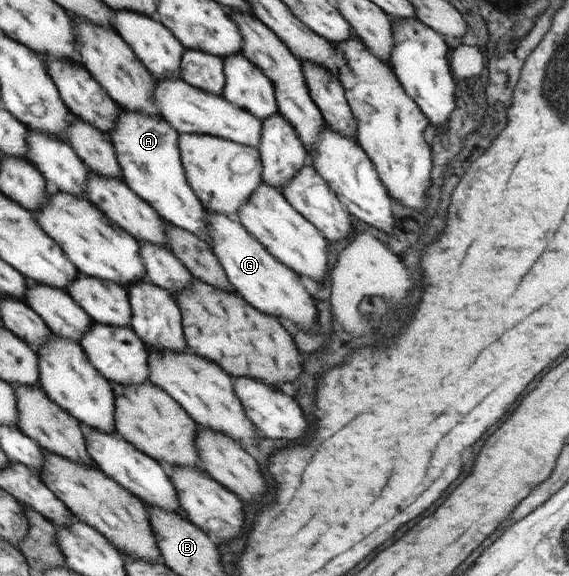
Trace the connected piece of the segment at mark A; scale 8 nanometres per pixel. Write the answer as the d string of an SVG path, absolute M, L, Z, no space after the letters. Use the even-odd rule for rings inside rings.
M121 109L108 139L115 150L126 185L157 211L165 222L212 243L204 220L204 205L189 185L180 159L178 135L164 118Z

